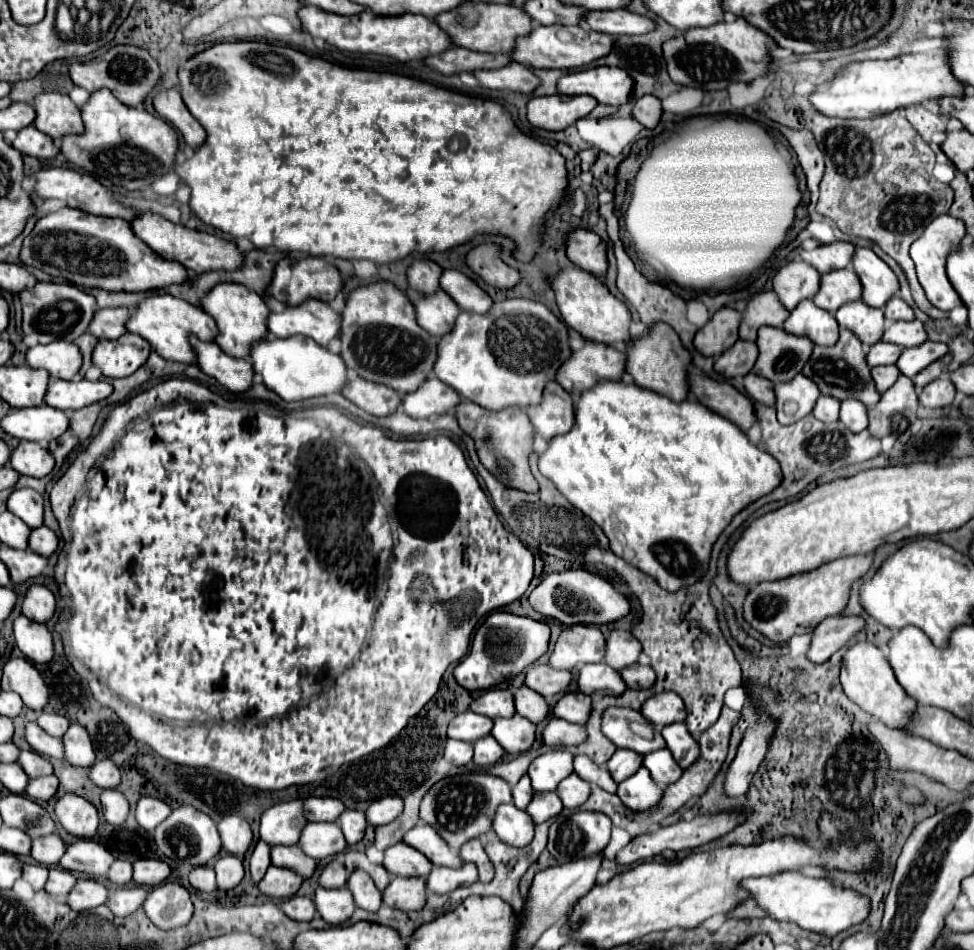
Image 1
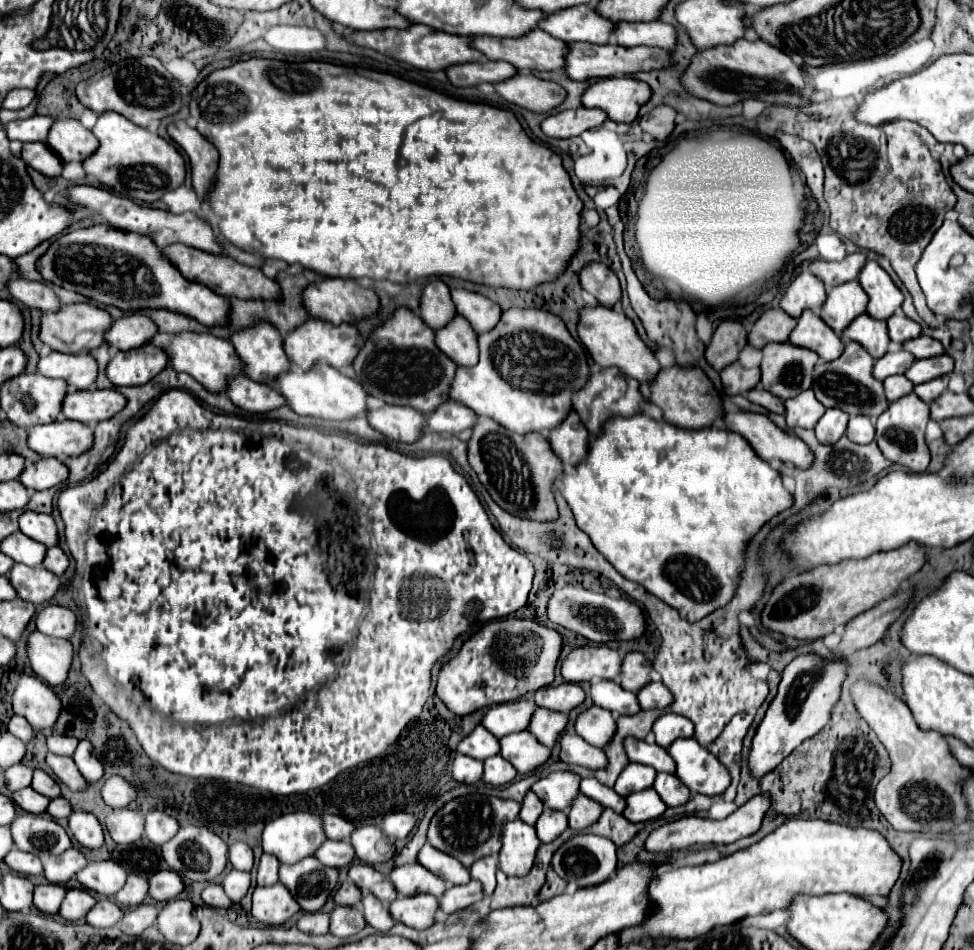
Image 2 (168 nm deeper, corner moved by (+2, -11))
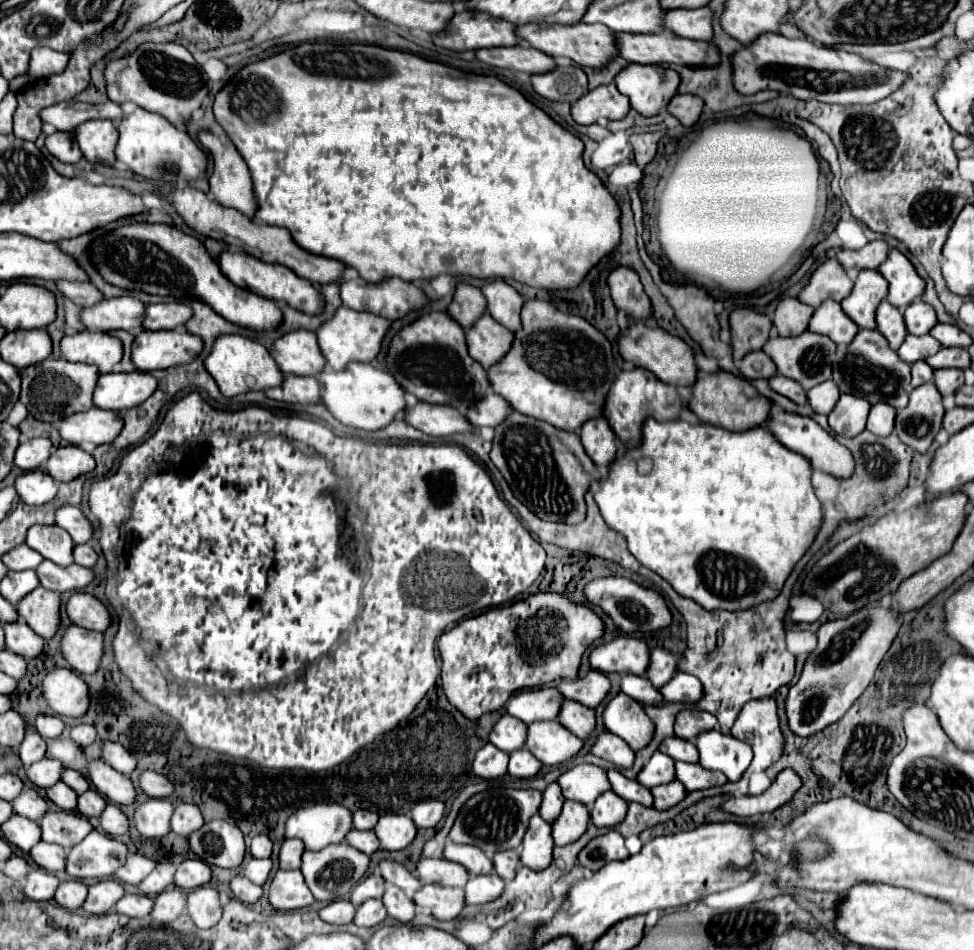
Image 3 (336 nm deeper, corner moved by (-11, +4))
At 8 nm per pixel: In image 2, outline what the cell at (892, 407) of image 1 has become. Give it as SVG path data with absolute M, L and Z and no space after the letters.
M914 392L892 402L888 406L888 410L876 422L876 444L878 444L878 448L894 464L902 464L902 466L910 468L912 472L922 474L930 462L930 452L928 452L928 446L924 442L924 432L926 432L928 420L930 420L928 404L922 402Z

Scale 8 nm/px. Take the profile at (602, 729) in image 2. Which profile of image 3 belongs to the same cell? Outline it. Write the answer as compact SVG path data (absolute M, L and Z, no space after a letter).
M615 695L603 709L605 727L621 737L633 751L645 747L653 735L653 723L645 715L641 703L633 701L629 695Z

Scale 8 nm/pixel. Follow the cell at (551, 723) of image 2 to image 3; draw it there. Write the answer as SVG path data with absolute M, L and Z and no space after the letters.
M565 699L561 705L561 711L557 715L557 721L563 727L567 727L575 737L587 739L587 735L595 727L595 711L577 701Z

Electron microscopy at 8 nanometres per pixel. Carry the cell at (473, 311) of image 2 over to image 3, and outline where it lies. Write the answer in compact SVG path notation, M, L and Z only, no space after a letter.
M489 281L481 287L481 293L487 299L487 311L489 315L505 325L511 331L517 331L521 321L519 321L519 311L523 305L523 297L505 281Z

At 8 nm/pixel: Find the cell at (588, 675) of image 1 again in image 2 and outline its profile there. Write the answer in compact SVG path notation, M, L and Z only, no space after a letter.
M612 680L594 682L590 688L590 696L596 706L602 706L616 714L638 714L640 712L640 704L636 704L638 702L636 694L624 690L620 684Z

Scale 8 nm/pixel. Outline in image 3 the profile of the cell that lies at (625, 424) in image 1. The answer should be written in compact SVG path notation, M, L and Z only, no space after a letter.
M649 417L643 421L639 443L633 447L627 447L621 457L615 457L607 469L607 475L599 477L595 483L599 485L599 489L593 493L593 499L599 507L605 523L613 531L617 531L619 535L625 537L627 547L635 555L635 559L643 567L655 571L659 577L669 581L671 587L681 597L689 597L689 599L697 601L707 611L711 611L711 609L733 609L733 611L737 611L737 609L745 609L749 605L755 605L757 601L777 597L777 593L781 591L781 587L783 587L787 575L791 573L793 565L803 557L803 553L807 551L807 547L815 539L815 533L821 525L821 503L815 497L815 491L811 485L809 461L805 457L801 457L799 453L793 453L793 451L781 447L779 441L773 437L773 433L769 433L769 429L765 429L765 425L745 429L745 431L729 431L723 427L707 425L707 423L691 425L691 423L681 421L681 419L655 421L653 417Z

